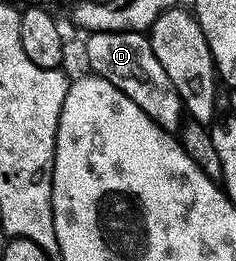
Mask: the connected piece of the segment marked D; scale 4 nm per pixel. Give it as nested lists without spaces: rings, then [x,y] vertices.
[[[97,30],[89,33],[84,42],[84,58],[88,61],[87,69],[99,78],[110,80],[114,88],[118,88],[150,120],[158,123],[162,129],[169,132],[179,131],[186,118],[186,111],[174,84],[170,84],[170,76],[166,76],[162,64],[158,64],[158,56],[154,56],[154,48],[150,44],[147,33],[139,30],[126,32],[102,32]]]

